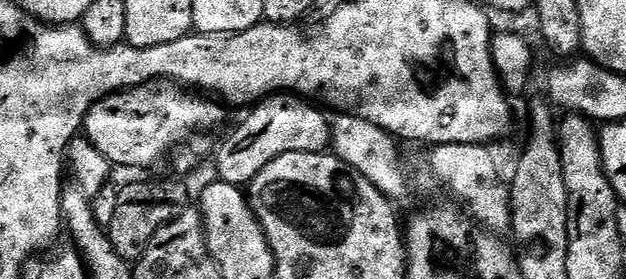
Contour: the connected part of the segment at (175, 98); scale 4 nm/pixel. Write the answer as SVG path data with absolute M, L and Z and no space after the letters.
M151 81L149 85L139 85L136 89L112 93L109 97L101 99L94 107L90 107L82 129L88 141L94 143L94 147L98 147L102 155L106 155L106 159L113 167L125 165L128 169L148 169L151 165L158 164L175 145L182 144L187 137L222 124L223 108L225 109L225 106L219 100L185 91L173 82Z

